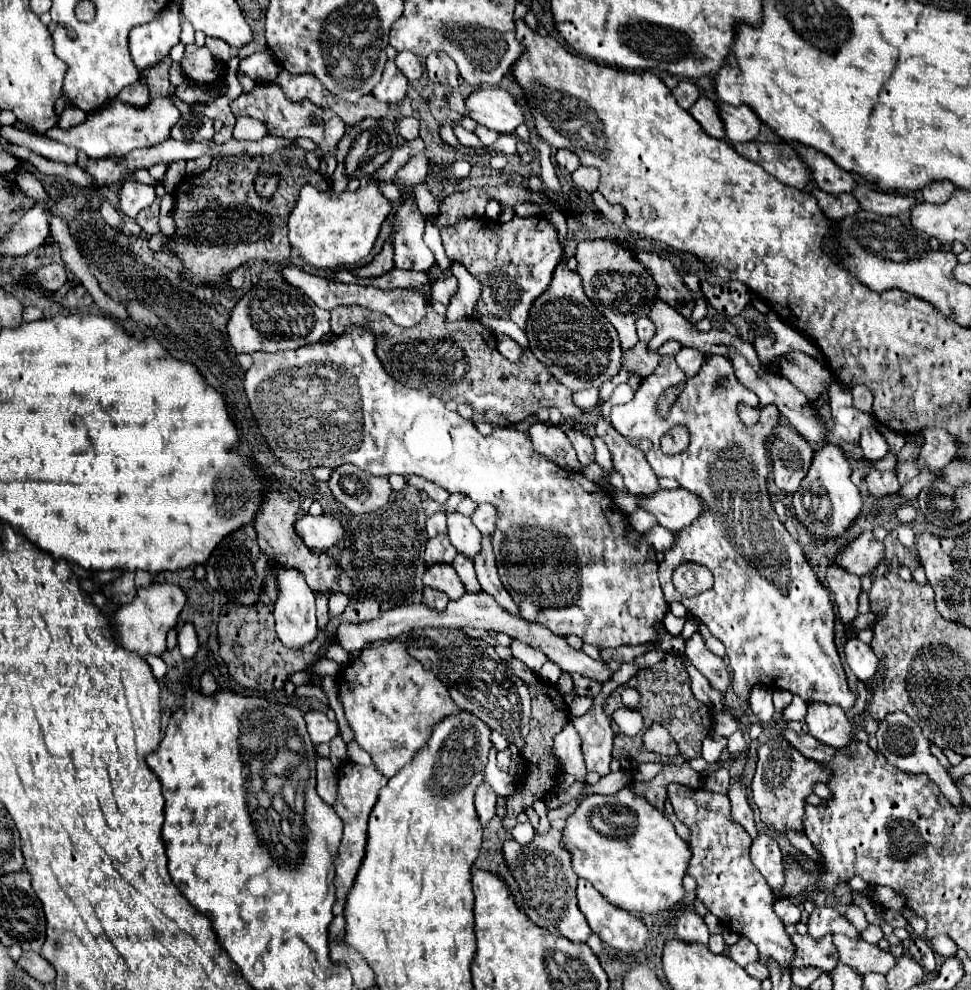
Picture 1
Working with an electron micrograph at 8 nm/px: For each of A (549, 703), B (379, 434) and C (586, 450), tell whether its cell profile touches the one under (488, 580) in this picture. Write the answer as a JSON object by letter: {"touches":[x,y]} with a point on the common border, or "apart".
{"A":"apart","B":{"touches":[500,579]},"C":"apart"}

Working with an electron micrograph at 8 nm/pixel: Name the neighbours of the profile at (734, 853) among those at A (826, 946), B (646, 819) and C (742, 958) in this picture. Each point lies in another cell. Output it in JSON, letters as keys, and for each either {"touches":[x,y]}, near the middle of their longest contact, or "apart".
{"A":{"touches":[793,951]},"B":{"touches":[689,858]},"C":{"touches":[754,944]}}

